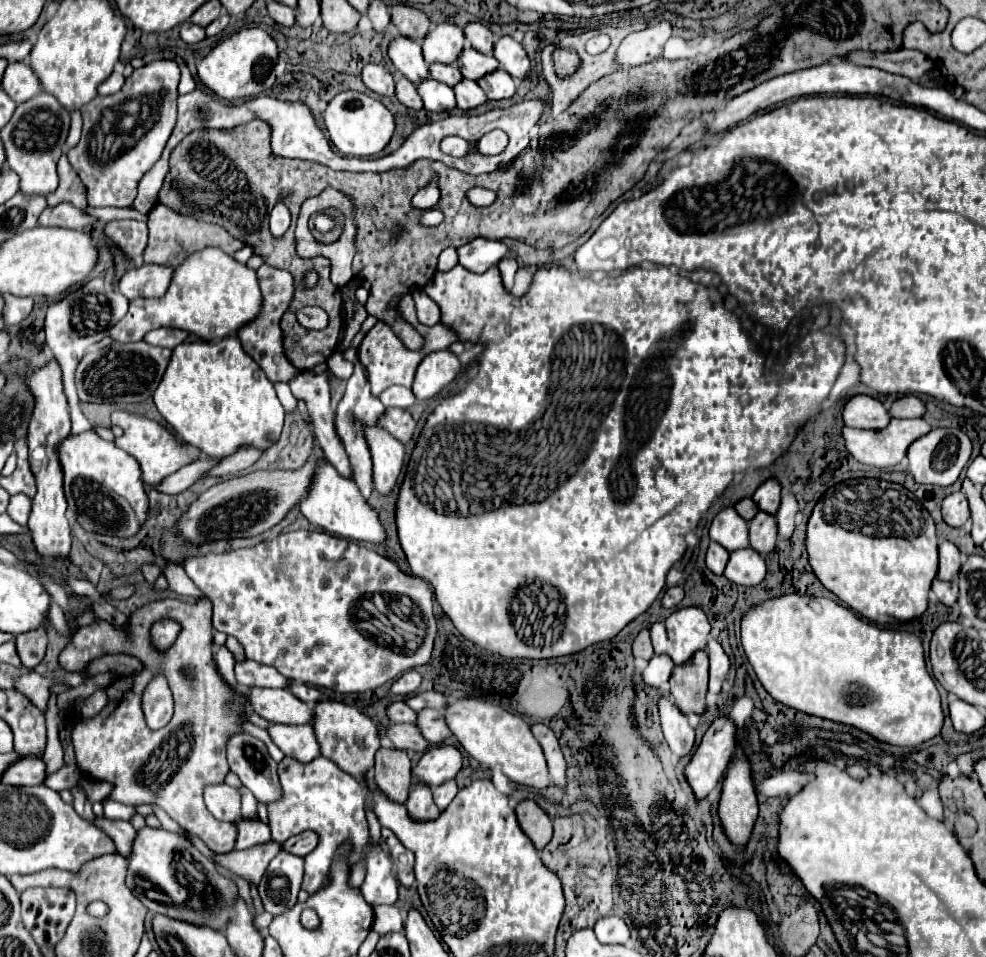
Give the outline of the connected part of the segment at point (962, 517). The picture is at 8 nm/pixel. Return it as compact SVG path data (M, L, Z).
M955 492L943 500L943 520L949 526L959 528L969 520L969 516L969 504L963 492Z

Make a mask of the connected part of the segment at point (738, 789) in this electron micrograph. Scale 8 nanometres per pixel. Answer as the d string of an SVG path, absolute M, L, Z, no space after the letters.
M739 748L737 762L727 770L719 802L723 830L735 846L745 846L757 818L757 796L753 790L749 760Z

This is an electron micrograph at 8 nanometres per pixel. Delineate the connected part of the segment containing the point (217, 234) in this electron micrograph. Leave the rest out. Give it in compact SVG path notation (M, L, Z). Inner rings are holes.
M157 204L157 208L153 208L149 212L147 226L149 226L149 244L143 252L143 260L147 264L161 264L161 266L177 268L177 264L181 264L181 260L185 260L185 256L189 256L197 250L203 250L207 246L217 246L227 254L233 254L245 246L241 240L233 238L225 228L221 228L217 224L193 220L191 216L181 216L169 208L165 208L163 204Z

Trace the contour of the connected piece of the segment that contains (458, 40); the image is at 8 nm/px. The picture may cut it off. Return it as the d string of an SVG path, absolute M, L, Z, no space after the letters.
M437 24L429 30L429 36L421 42L423 56L427 64L457 64L457 58L461 56L465 48L465 34L455 24Z

